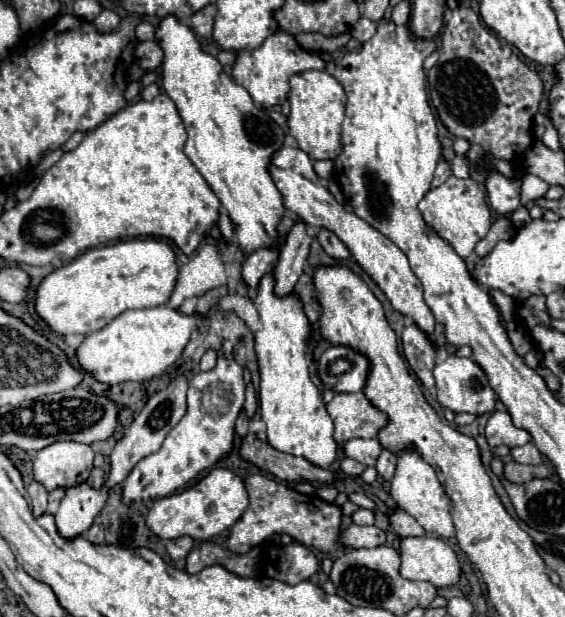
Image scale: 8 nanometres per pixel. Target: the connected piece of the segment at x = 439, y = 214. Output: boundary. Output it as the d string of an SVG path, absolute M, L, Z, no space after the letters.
M450 176L442 186L432 188L422 202L418 204L418 210L422 212L424 222L440 236L444 238L454 252L460 258L466 258L478 240L482 240L492 224L492 216L488 204L486 204L486 194L480 190L480 186L468 178L460 180L456 176Z

